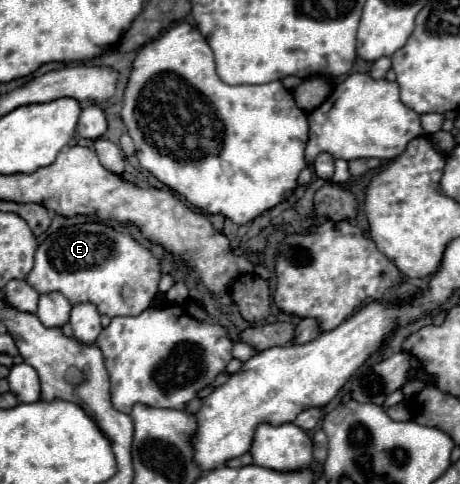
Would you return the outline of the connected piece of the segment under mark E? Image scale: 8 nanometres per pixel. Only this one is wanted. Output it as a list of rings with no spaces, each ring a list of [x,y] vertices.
[[[84,223],[74,227],[64,227],[56,233],[50,233],[38,247],[34,257],[34,267],[28,273],[26,281],[42,295],[58,291],[62,293],[72,305],[90,301],[98,307],[100,315],[118,317],[118,315],[138,315],[144,309],[150,307],[160,281],[160,265],[156,257],[136,243],[128,233],[118,233],[112,227],[106,227],[102,223]]]

